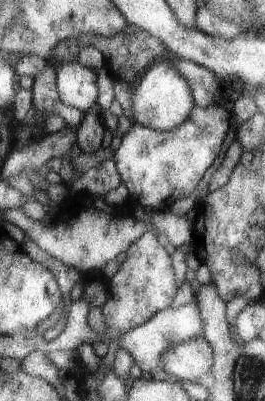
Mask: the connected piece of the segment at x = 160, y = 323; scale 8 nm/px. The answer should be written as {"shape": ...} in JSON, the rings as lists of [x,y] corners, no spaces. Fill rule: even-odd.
{"shape":[[[193,299],[190,303],[184,303],[176,309],[168,306],[157,311],[144,323],[122,332],[116,339],[116,345],[132,358],[133,363],[141,369],[143,374],[161,377],[160,354],[172,344],[197,338],[201,335],[202,328],[203,323],[197,302]]]}

